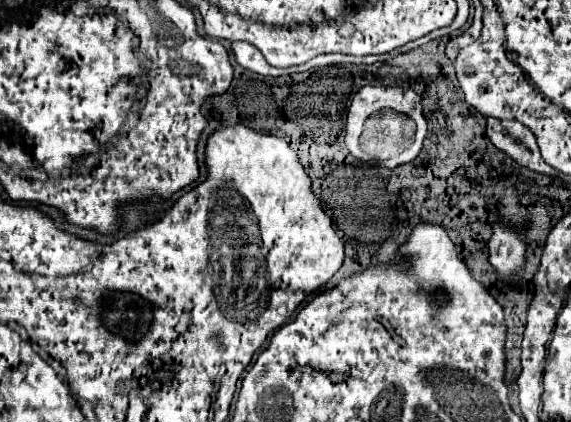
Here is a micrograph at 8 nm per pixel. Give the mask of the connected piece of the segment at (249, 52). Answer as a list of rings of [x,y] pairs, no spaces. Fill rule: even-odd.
[[[232,42],[232,50],[236,54],[236,62],[242,66],[242,68],[248,68],[256,74],[262,74],[262,76],[284,76],[286,70],[294,70],[296,66],[292,68],[274,68],[266,62],[266,58],[260,54],[260,50],[248,42]]]

